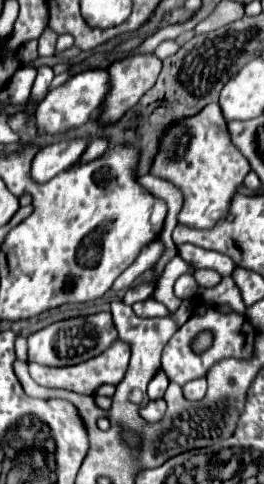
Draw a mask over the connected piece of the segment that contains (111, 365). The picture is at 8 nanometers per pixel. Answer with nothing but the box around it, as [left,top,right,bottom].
[30,340,130,394]

